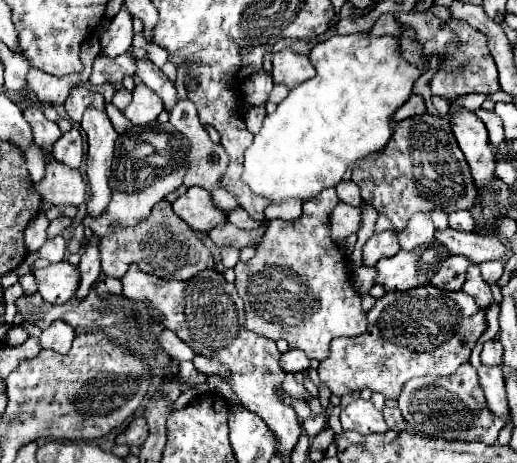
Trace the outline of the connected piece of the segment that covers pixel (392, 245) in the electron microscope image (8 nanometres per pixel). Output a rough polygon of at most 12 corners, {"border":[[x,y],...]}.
{"border":[[394,230],[376,232],[364,244],[364,264],[400,250]]}

